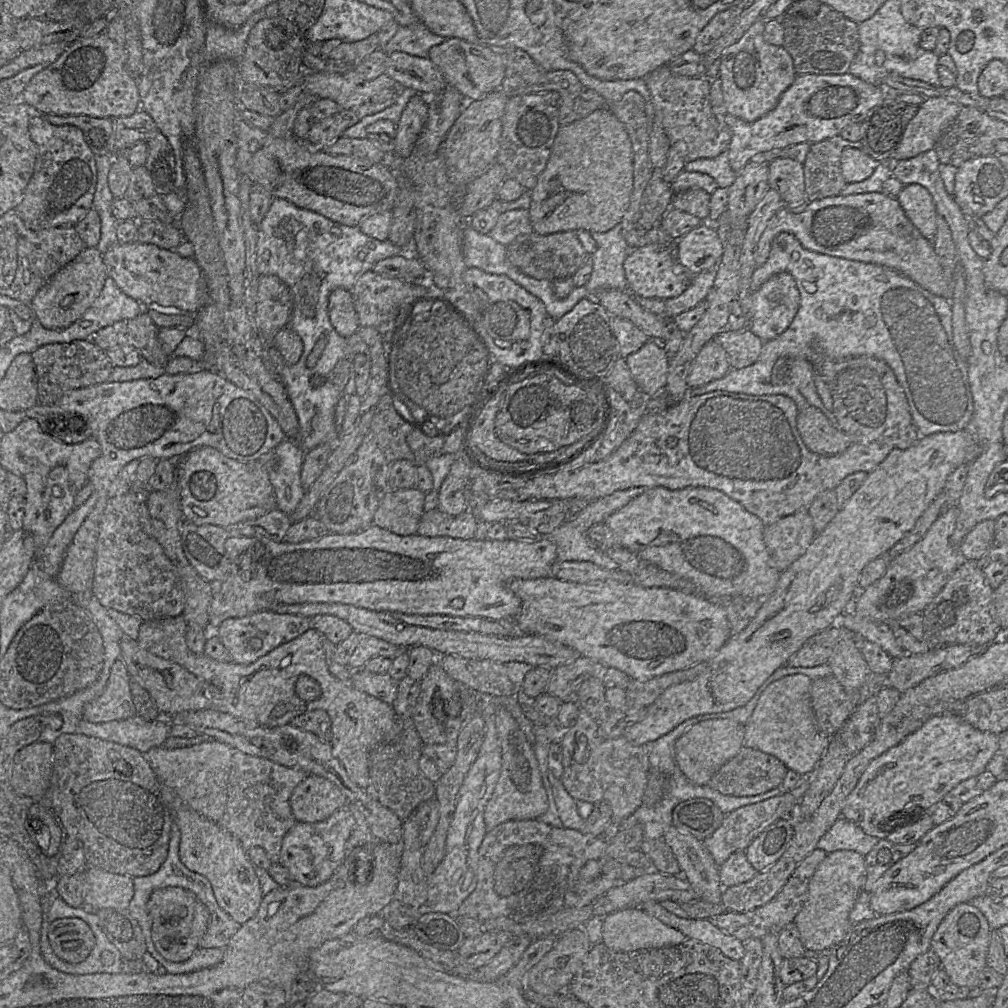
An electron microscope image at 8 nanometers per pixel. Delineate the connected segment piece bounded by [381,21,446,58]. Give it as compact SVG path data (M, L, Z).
M422 22L409 26L399 26L394 36L381 49L387 54L402 51L408 54L428 57L431 47L440 44L446 38L431 32Z

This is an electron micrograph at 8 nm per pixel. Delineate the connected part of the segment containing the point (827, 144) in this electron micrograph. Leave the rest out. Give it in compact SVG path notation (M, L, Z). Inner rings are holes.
M840 135L811 144L803 164L807 201L837 196L845 188L841 155L847 147L865 151L861 141L852 142Z

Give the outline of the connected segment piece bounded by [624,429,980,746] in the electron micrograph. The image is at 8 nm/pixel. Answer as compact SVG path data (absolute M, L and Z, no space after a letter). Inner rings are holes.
M960 430L960 431L955 431L955 432L937 432L928 436L921 436L920 439L913 444L911 447L907 448L907 449L894 449L893 451L890 452L890 454L887 456L887 458L880 463L873 471L871 471L870 473L868 473L868 476L866 478L866 480L862 483L862 485L860 486L860 488L853 494L853 496L850 498L850 500L844 505L844 507L842 509L839 510L839 512L836 514L836 516L831 520L831 522L826 526L826 528L820 532L817 533L816 537L814 538L814 540L812 541L812 543L810 544L810 546L808 547L808 549L805 551L805 553L803 553L796 561L794 561L785 571L783 571L780 575L778 584L776 589L774 590L774 592L772 594L770 594L768 597L766 597L765 599L763 599L762 601L762 605L760 610L757 612L756 616L752 619L752 621L746 626L746 628L744 630L742 630L740 633L736 634L736 635L731 635L731 637L728 639L728 641L721 647L721 649L719 650L719 652L712 657L709 661L707 662L703 662L703 663L708 663L706 666L706 670L696 679L692 680L692 681L686 681L686 682L682 682L680 684L676 684L673 685L669 688L667 688L655 701L653 704L649 705L646 707L646 715L644 717L643 720L641 720L640 722L637 722L635 724L633 724L632 726L630 726L629 728L626 729L626 731L624 732L624 736L626 737L626 739L632 743L633 745L636 746L643 746L648 742L653 742L658 740L659 738L663 737L664 735L668 734L670 731L672 731L674 728L676 728L679 724L683 723L684 721L696 717L696 716L701 716L701 715L705 715L705 714L713 714L713 713L719 713L719 712L727 712L727 711L731 711L733 709L739 708L744 706L745 704L747 704L752 697L756 694L757 690L759 689L759 687L764 683L764 681L770 677L770 675L772 675L772 673L777 670L778 668L786 665L788 659L795 653L797 652L802 646L803 644L812 636L814 636L815 634L817 634L820 631L823 631L837 623L839 623L840 617L843 615L843 613L850 608L850 606L852 606L852 602L854 601L854 599L856 598L856 592L859 588L859 576L860 573L862 571L862 569L872 560L884 556L885 554L887 554L891 548L894 547L894 545L899 542L910 530L913 529L917 519L922 515L922 513L929 507L929 505L932 503L932 501L943 491L945 482L947 477L960 465L968 465L969 463L971 463L973 460L975 460L978 455L980 454L980 447L979 445L976 443L976 441L973 439L973 437L965 430Z

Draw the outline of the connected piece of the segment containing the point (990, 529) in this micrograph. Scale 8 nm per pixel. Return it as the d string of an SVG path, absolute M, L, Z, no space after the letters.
M984 520L978 523L963 539L959 553L962 561L977 562L991 548L995 535L995 521Z

